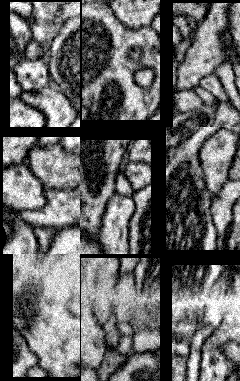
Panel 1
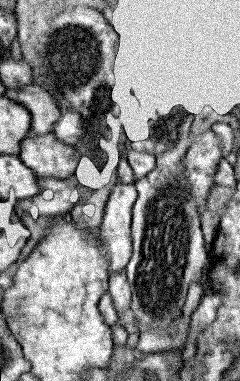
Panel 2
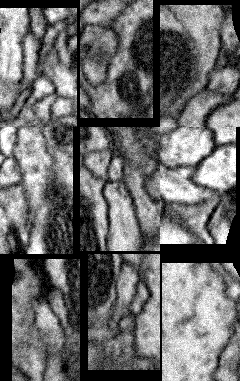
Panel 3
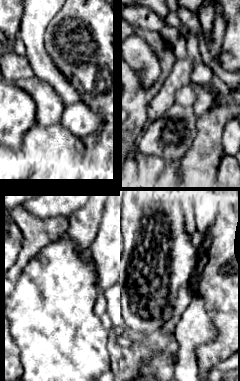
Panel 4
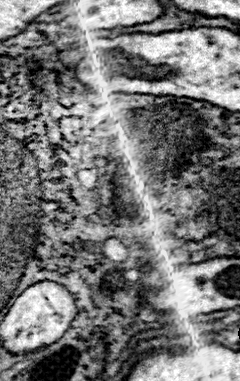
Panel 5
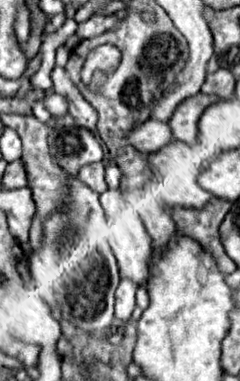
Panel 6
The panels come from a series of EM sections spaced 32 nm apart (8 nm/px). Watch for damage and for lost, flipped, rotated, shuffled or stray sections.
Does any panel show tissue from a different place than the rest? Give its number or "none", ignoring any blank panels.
5

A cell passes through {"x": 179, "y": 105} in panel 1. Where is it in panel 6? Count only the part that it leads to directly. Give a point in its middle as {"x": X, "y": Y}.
{"x": 56, "y": 106}

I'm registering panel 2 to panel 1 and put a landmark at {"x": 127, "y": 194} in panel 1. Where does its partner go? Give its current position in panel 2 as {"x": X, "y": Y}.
{"x": 130, "y": 180}

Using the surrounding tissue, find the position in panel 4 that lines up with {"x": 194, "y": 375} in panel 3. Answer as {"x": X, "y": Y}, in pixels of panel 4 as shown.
{"x": 44, "y": 370}

